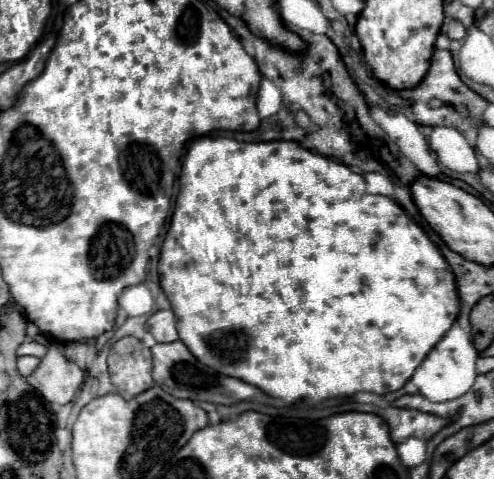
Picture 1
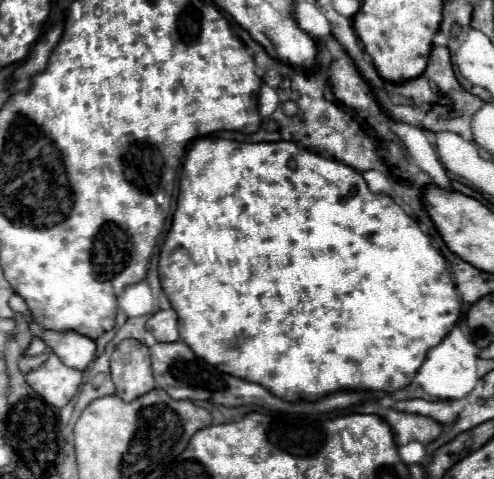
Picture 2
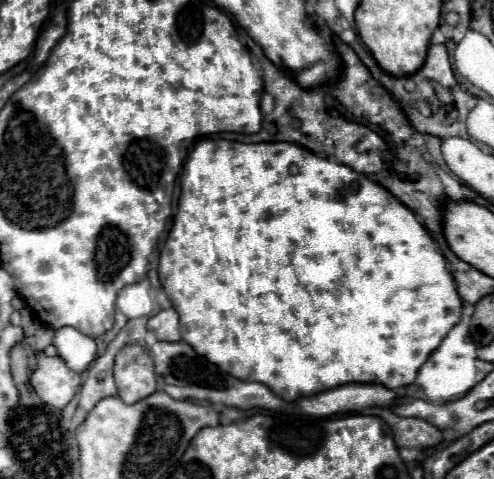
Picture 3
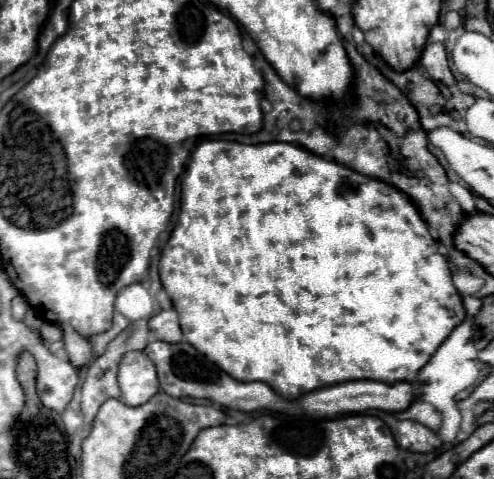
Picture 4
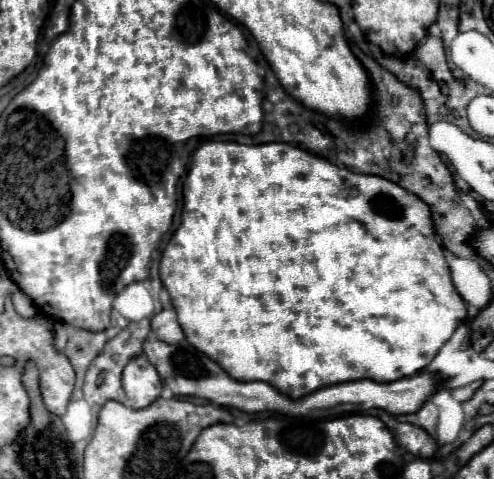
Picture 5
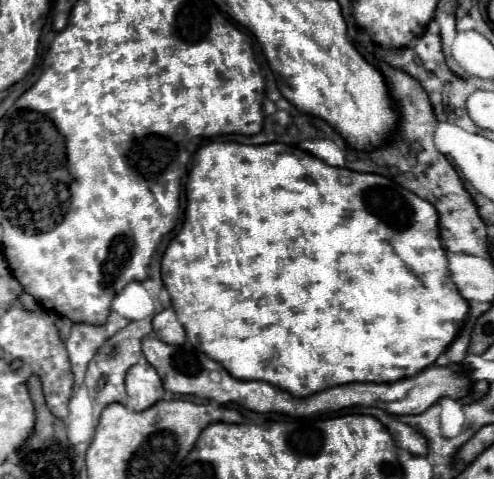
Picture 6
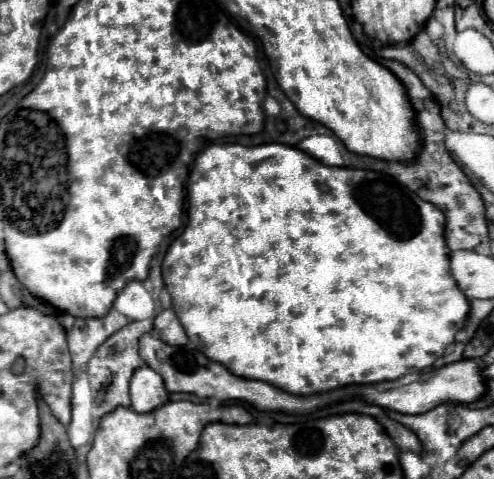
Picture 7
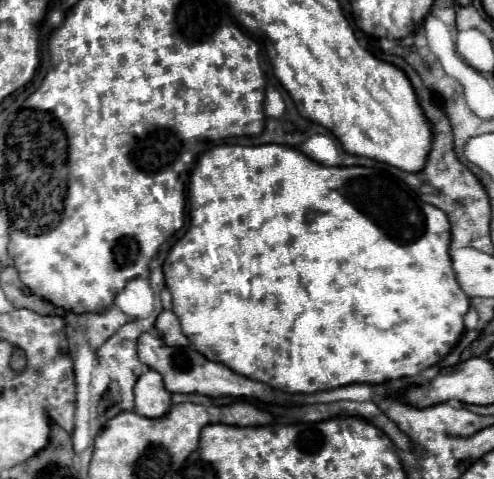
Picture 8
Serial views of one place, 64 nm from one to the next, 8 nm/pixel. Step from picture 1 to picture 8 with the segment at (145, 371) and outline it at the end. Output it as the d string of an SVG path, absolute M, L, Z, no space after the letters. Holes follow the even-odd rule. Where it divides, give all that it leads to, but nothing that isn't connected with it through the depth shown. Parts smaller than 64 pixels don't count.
M148 370L144 372L144 376L140 376L134 388L134 396L136 396L134 412L146 418L164 418L172 408L170 400L172 394L164 388L162 376L154 370Z

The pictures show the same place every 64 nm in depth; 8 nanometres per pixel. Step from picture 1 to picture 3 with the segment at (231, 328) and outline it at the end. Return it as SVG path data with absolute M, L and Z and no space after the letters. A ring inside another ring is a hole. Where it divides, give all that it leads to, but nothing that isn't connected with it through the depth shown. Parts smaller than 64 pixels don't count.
M204 138L196 142L191 152L186 158L186 162L183 165L180 177L181 194L178 201L178 208L176 212L176 218L174 218L174 226L168 234L168 240L160 252L158 274L160 282L162 282L162 288L166 290L168 298L172 300L172 306L176 308L178 316L180 316L180 332L182 332L182 340L192 344L192 348L196 352L200 352L200 356L204 356L208 362L216 364L220 370L228 372L230 376L236 376L240 380L248 380L248 382L262 382L262 384L268 384L272 386L270 390L276 392L276 396L284 398L284 400L298 400L300 396L310 396L310 394L316 394L316 392L322 392L322 390L328 390L328 388L334 388L334 386L340 386L340 384L348 384L348 382L366 382L366 384L384 384L386 388L390 390L396 390L396 388L402 388L402 386L408 386L416 380L416 374L420 370L420 366L428 360L428 356L440 346L440 342L444 340L444 336L452 330L452 326L456 326L462 318L462 300L458 296L458 290L456 290L456 280L452 276L452 272L448 270L448 264L446 264L446 258L436 250L434 246L434 240L432 236L426 232L426 228L416 220L416 216L404 206L400 204L400 200L396 200L396 196L392 196L384 186L372 182L370 178L366 176L360 176L358 172L354 172L352 168L344 166L344 164L336 164L332 160L326 160L326 158L320 158L316 156L314 152L302 148L302 146L296 146L296 144L290 144L290 142L262 142L262 144L242 144L242 142L230 142L230 140L210 140L210 138ZM256 180L268 180L268 188L264 188L264 184L260 184L260 188L252 188L252 184L256 184Z

